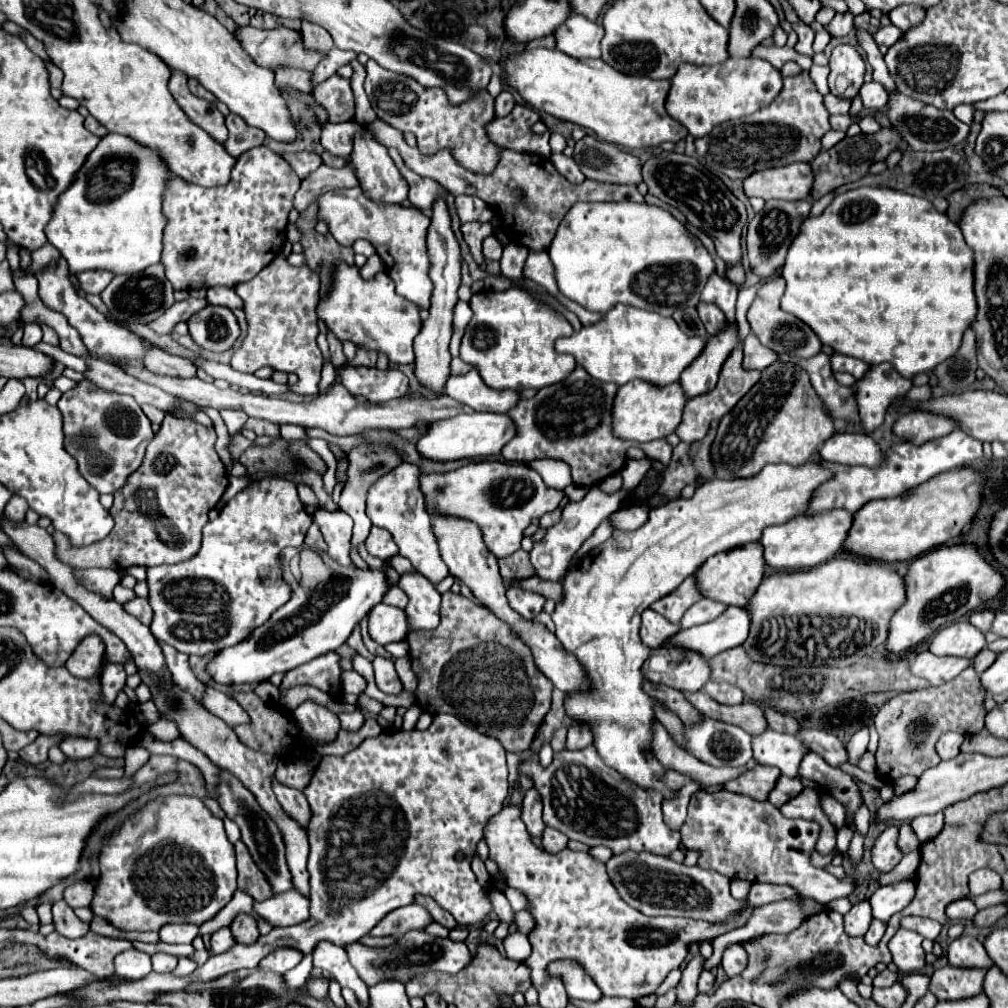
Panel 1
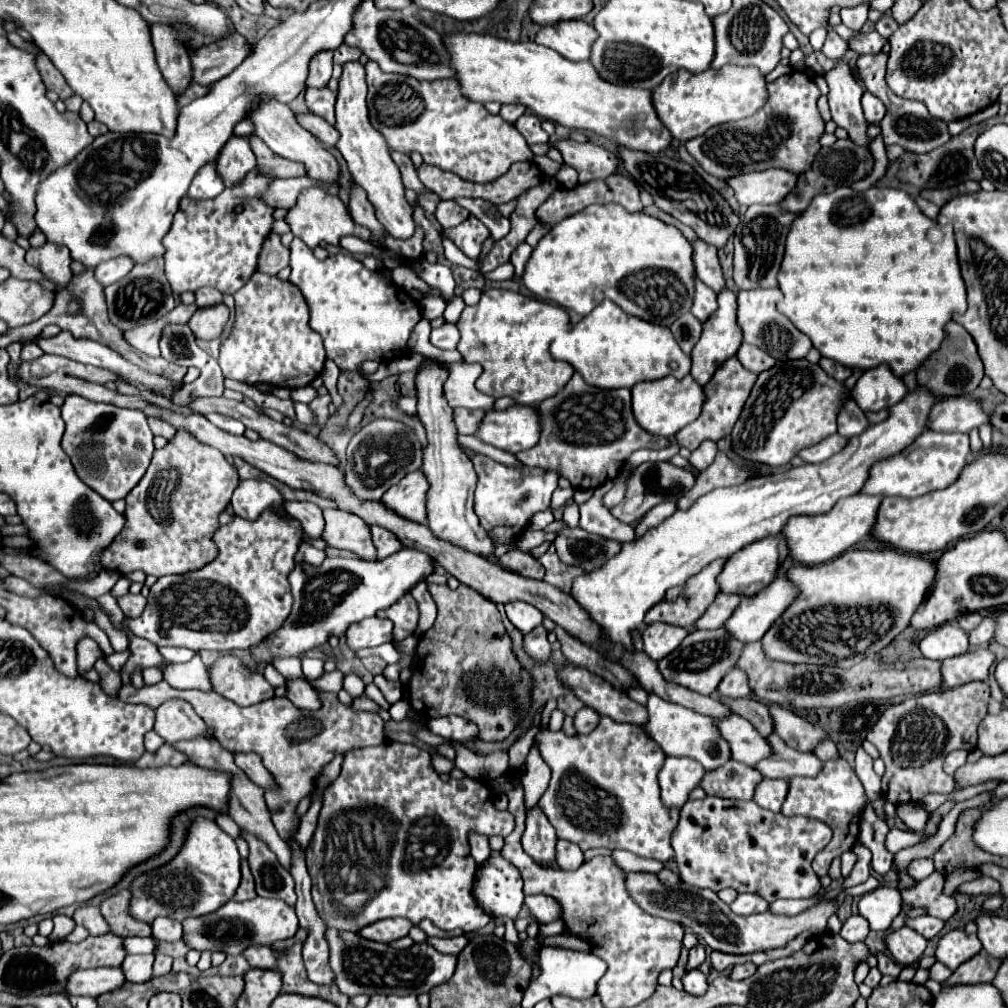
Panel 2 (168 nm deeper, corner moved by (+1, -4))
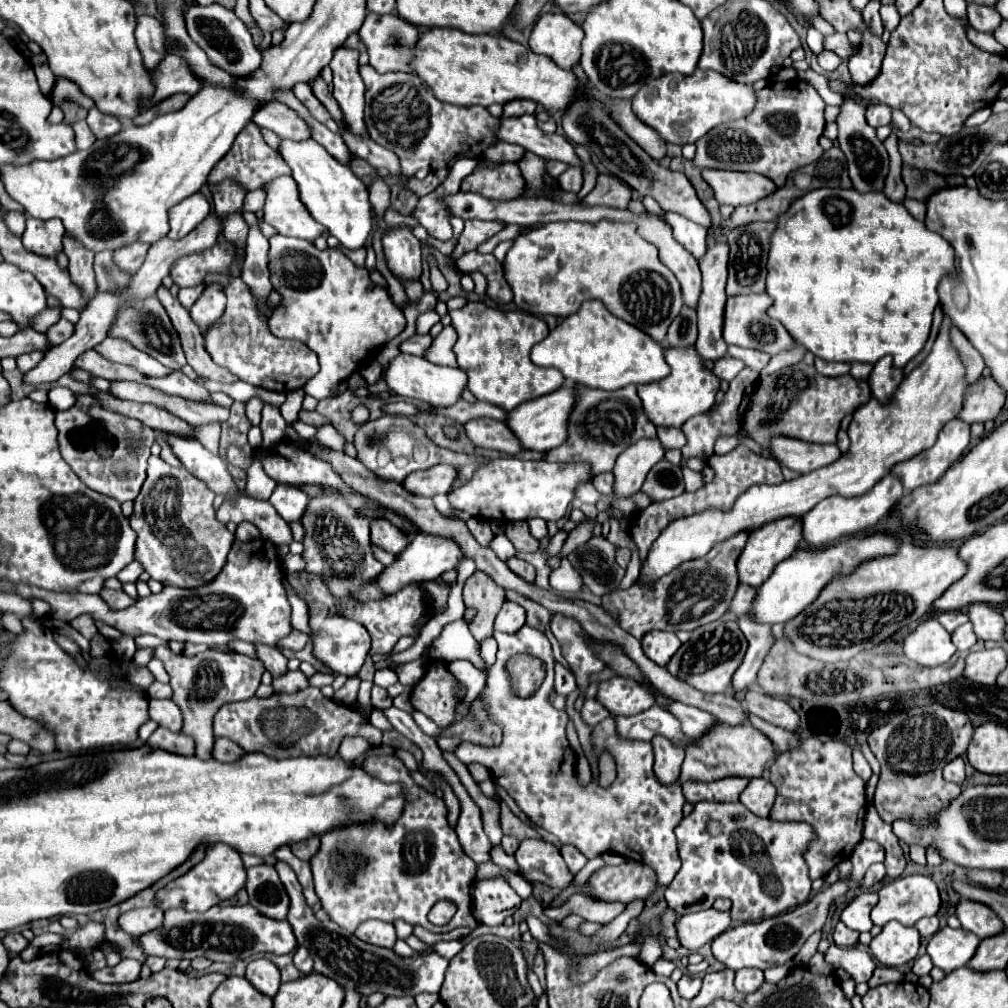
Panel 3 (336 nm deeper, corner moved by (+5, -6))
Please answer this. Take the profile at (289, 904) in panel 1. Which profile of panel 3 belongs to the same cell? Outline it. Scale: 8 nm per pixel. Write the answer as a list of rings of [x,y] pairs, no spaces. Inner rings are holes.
[[[216,905],[204,913],[190,913],[184,909],[166,911],[164,927],[160,927],[160,931],[150,931],[148,935],[138,937],[138,943],[148,955],[166,959],[206,957],[210,961],[234,963],[238,959],[250,959],[256,953],[290,953],[296,947],[296,937],[288,921],[270,919],[252,905]]]

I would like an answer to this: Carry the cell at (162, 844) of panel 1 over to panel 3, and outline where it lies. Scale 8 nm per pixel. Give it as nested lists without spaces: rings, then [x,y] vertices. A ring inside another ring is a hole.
[[[214,843],[206,847],[204,859],[194,865],[186,875],[170,881],[166,887],[156,891],[154,903],[162,909],[186,909],[186,911],[208,911],[210,907],[218,905],[220,901],[232,899],[238,889],[242,889],[246,883],[246,869],[242,865],[242,859],[236,849],[228,847],[226,843]]]

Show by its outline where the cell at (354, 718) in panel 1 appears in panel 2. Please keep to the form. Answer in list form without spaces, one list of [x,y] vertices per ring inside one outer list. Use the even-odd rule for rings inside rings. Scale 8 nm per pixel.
[[[296,657],[277,658],[272,664],[286,679],[306,679],[302,673],[301,661],[293,658]]]

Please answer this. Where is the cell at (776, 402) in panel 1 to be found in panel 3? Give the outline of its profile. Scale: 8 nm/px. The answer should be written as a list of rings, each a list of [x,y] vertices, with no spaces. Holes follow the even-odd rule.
[[[796,363],[760,379],[744,415],[742,433],[754,439],[762,449],[770,447],[770,441],[780,435],[806,443],[834,443],[844,415],[854,413],[868,401],[870,387],[866,381],[856,381],[852,375],[824,377],[814,367]]]

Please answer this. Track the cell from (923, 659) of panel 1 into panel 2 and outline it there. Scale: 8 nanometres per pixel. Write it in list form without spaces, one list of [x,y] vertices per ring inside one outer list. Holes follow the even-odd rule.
[[[976,649],[958,657],[950,657],[942,663],[942,677],[946,687],[966,685],[970,681],[988,681],[988,669],[994,663],[994,653],[988,649]]]

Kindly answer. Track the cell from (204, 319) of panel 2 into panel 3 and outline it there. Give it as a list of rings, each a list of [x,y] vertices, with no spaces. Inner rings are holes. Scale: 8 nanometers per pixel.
[[[208,285],[204,295],[190,309],[192,321],[204,333],[208,327],[212,327],[212,323],[216,323],[222,317],[224,305],[226,305],[226,295],[222,293],[222,285]]]

